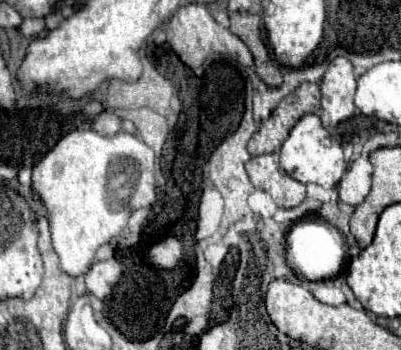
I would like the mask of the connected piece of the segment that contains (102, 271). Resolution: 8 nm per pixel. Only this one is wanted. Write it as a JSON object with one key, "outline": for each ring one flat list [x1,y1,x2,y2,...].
{"outline":[[115,258,101,260,97,262,87,274,85,274,85,284,89,294,97,298,105,298,111,294,113,286,119,282,121,276,121,264]]}

